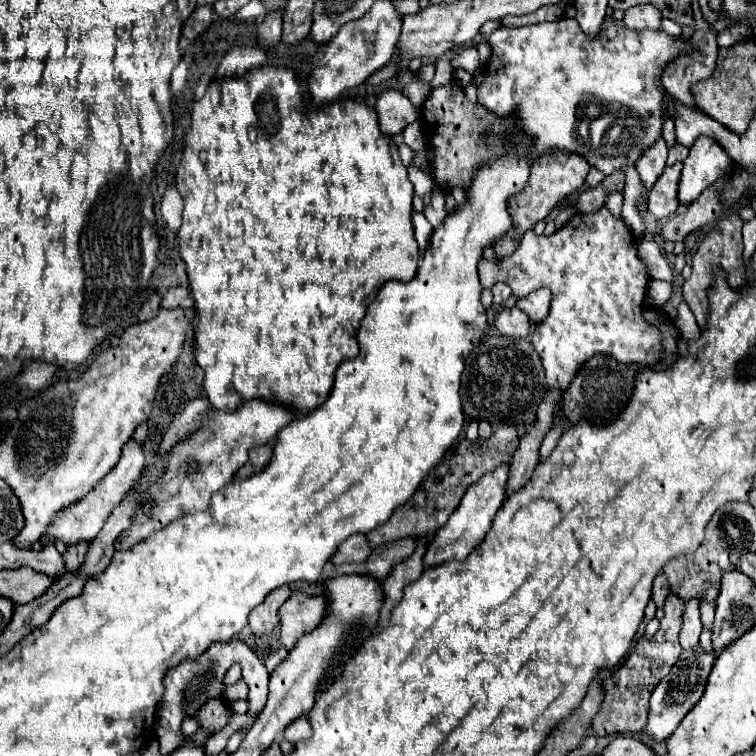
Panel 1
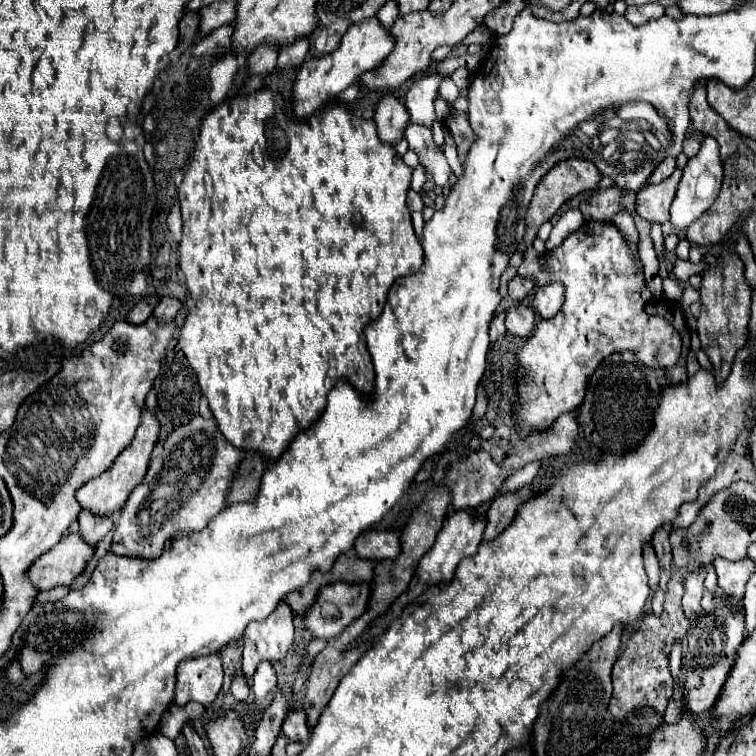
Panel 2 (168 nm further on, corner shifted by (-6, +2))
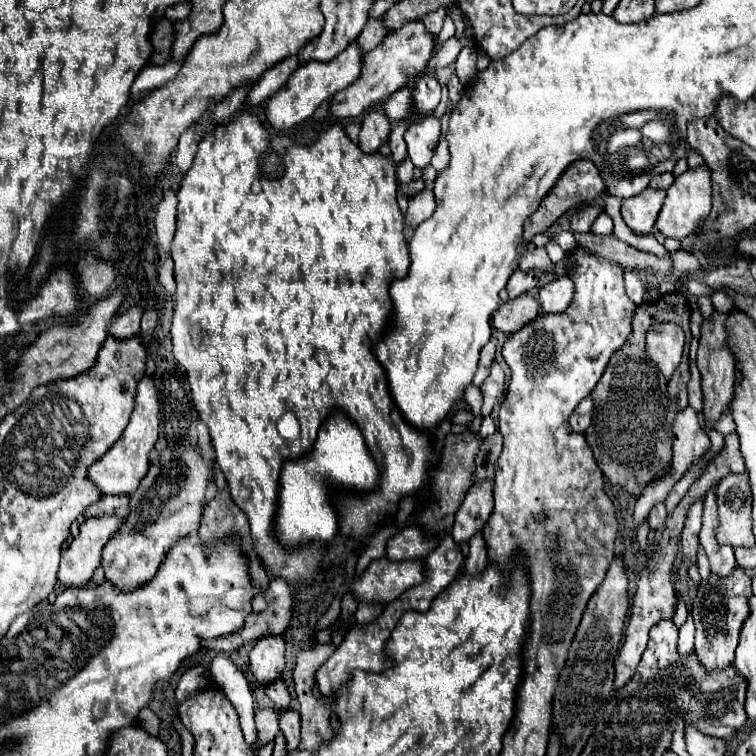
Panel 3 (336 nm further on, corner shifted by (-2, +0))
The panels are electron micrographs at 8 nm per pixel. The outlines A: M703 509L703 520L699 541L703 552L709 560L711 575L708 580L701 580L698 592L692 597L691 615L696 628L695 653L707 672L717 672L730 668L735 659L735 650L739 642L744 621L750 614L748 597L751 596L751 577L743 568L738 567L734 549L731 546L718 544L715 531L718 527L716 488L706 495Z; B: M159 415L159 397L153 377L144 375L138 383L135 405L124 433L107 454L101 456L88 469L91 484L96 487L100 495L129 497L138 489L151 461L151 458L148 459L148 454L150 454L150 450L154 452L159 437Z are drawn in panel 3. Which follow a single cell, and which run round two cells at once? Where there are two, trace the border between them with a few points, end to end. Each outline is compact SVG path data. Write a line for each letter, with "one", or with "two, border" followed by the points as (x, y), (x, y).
A: two, border (739, 567), (727, 576), (718, 576), (713, 572), (711, 573)
B: one

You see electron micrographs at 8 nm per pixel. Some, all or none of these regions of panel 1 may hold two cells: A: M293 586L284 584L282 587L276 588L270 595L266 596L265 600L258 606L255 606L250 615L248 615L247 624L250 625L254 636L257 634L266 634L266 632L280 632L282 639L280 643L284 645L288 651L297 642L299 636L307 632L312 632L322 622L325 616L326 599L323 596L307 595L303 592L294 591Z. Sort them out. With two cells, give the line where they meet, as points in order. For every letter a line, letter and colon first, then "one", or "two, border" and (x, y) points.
A: two, border (293, 590), (277, 609), (277, 630)

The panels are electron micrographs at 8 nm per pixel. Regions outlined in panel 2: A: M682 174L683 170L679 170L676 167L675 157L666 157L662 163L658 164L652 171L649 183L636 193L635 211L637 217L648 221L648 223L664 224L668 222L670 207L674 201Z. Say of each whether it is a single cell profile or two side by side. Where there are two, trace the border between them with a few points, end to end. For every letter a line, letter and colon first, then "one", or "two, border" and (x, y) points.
A: two, border (676, 167), (663, 180), (657, 183), (649, 183)

